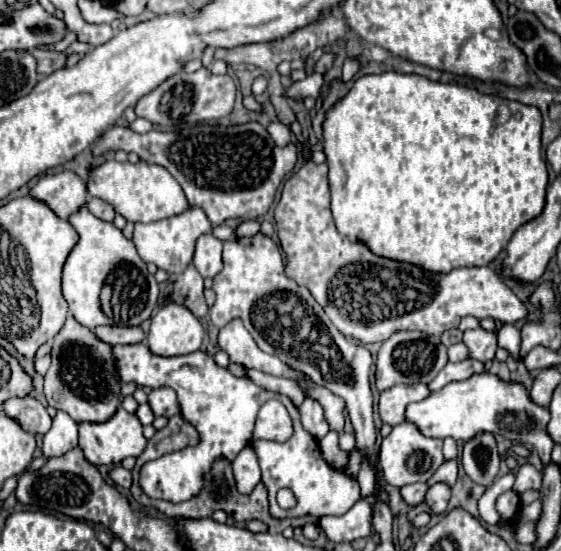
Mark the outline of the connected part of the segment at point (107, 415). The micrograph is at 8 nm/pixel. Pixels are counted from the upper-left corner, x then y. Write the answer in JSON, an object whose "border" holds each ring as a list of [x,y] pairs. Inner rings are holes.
{"border":[[[74,316],[66,318],[64,328],[58,332],[58,336],[52,342],[52,364],[44,376],[44,396],[50,406],[54,406],[56,410],[68,412],[72,420],[76,422],[88,420],[88,422],[100,424],[104,420],[110,420],[112,412],[118,410],[122,402],[122,392],[120,392],[122,384],[120,384],[120,376],[116,376],[116,360],[112,360],[112,346],[104,344],[102,340],[96,340],[92,332],[94,330],[78,324]]]}

